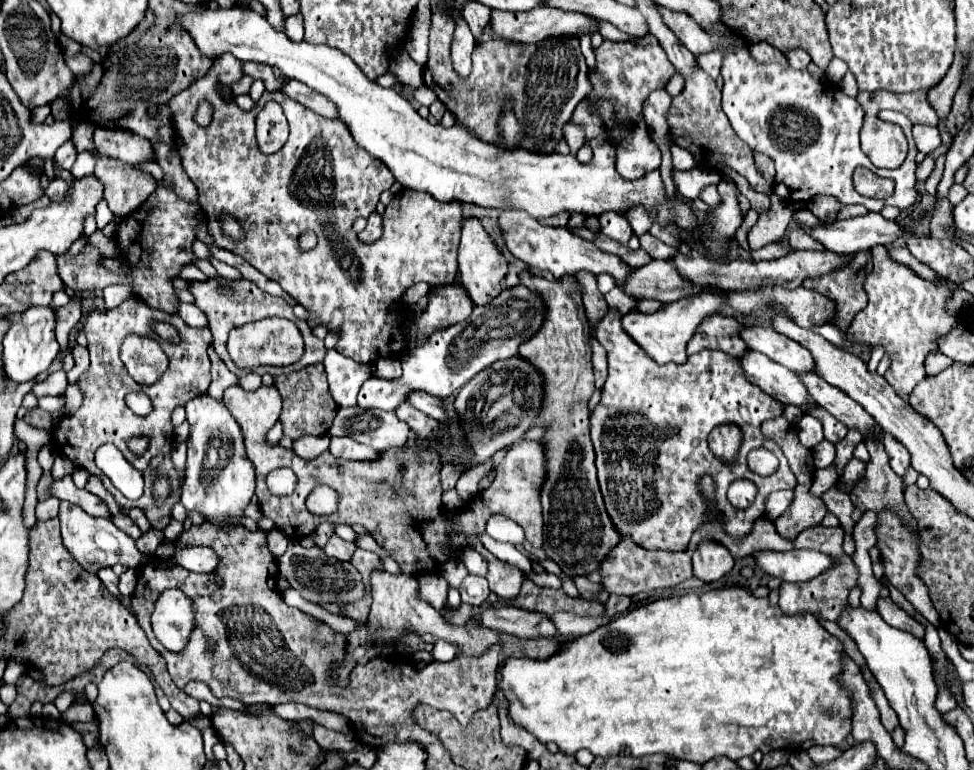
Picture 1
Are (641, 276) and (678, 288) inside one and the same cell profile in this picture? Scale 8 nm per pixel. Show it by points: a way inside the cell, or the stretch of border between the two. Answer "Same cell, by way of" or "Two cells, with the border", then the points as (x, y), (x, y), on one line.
Same cell, by way of (661, 274)

